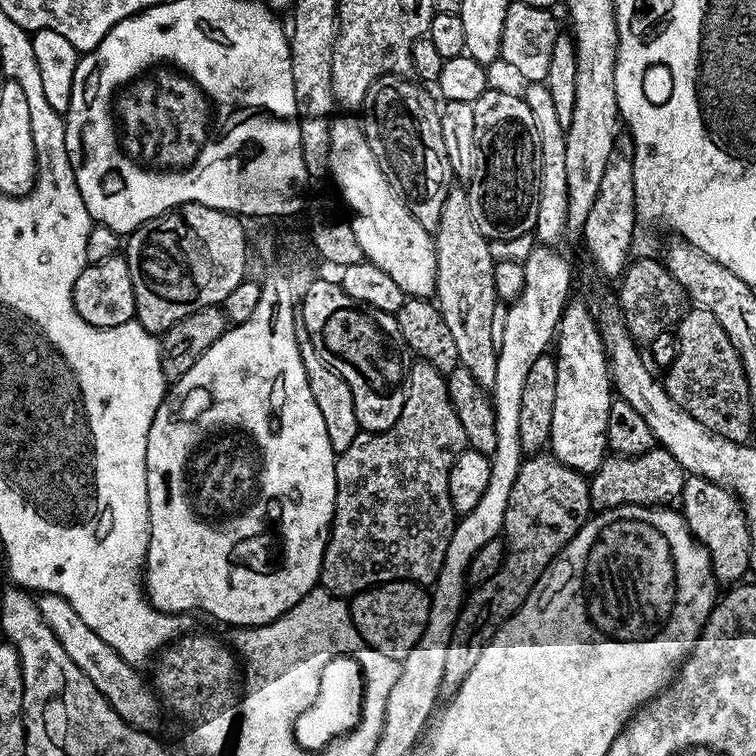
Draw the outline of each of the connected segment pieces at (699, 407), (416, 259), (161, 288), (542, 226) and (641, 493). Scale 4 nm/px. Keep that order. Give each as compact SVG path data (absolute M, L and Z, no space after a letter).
M692 306L680 317L674 335L677 343L676 357L666 369L668 377L663 377L662 380L668 396L674 398L674 402L678 402L678 406L682 406L682 410L686 410L690 418L702 422L702 426L717 432L722 438L728 438L730 442L745 443L749 439L747 436L752 432L754 413L750 410L750 390L746 386L746 374L742 370L738 350L734 350L730 338L726 338L726 330L722 330L718 318L714 318L710 310Z
M338 118L332 120L328 143L328 176L336 183L336 188L344 199L343 207L350 213L354 234L358 238L358 246L362 246L365 260L386 270L386 274L390 274L390 278L394 278L394 282L402 286L405 297L431 297L436 287L436 246L433 233L413 218L407 206L396 196L390 182L386 182L386 174L382 174L382 166L378 166L378 158L374 158L374 150L370 150L359 123L351 124L348 120Z
M182 204L135 228L126 240L130 282L134 282L135 323L153 334L163 334L175 323L204 307L223 305L224 299L246 279L248 236L239 215L201 204Z
M532 82L522 92L526 106L534 118L534 130L538 134L538 175L540 177L540 197L534 236L544 246L552 246L566 236L568 232L568 191L566 190L566 138L565 129L558 122L558 113L554 111L554 101L550 99L550 90L542 82Z
M659 446L638 456L605 457L599 470L589 479L588 496L595 511L616 508L622 504L661 507L679 501L686 473L678 458Z

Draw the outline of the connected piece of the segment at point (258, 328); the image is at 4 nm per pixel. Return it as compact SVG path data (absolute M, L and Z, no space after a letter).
M261 302L254 307L254 312L246 322L229 327L226 332L218 337L217 341L200 358L194 366L173 383L167 389L164 401L158 406L154 414L154 422L150 426L150 434L146 438L146 490L148 491L148 521L150 522L150 542L148 543L148 558L146 561L146 595L148 601L154 605L159 612L171 612L173 614L185 614L191 608L197 608L200 612L205 612L208 616L213 616L216 620L221 620L224 624L239 626L242 628L257 628L260 624L274 622L282 614L286 614L295 604L301 600L307 592L311 592L317 587L320 578L320 567L322 566L322 554L328 541L328 529L332 527L332 515L334 514L334 502L336 501L336 457L330 446L330 438L326 438L326 425L322 422L322 413L314 403L314 394L310 394L310 382L302 362L300 353L301 337L295 328L298 319L297 307L292 304L268 304Z

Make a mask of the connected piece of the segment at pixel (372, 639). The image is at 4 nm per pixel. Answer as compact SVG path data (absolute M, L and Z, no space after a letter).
M395 580L379 584L377 588L367 588L351 597L350 607L358 634L369 648L378 650L388 662L404 660L406 654L414 650L414 642L422 638L422 630L426 630L430 618L429 593L412 580Z

